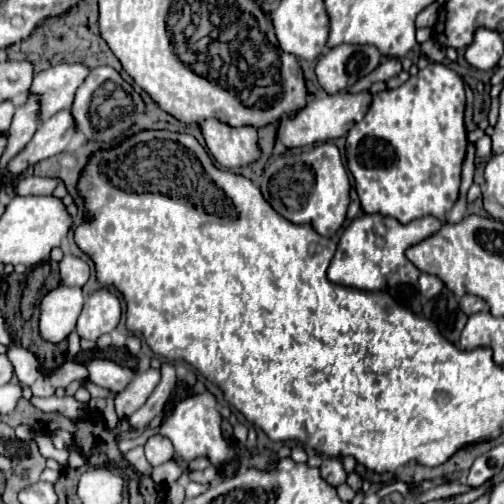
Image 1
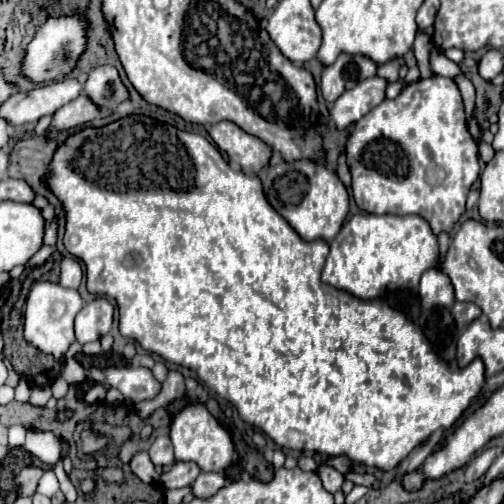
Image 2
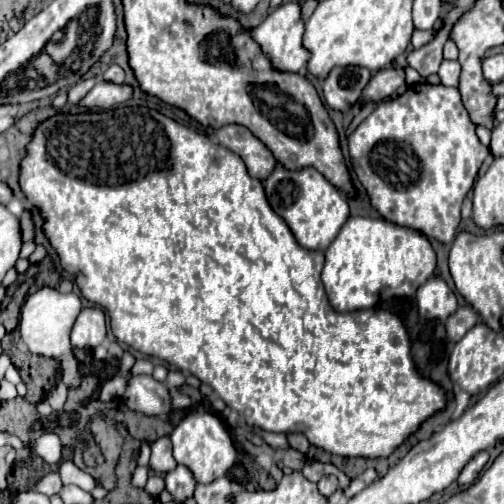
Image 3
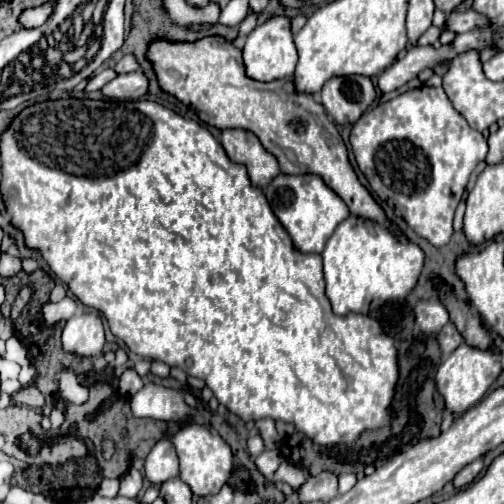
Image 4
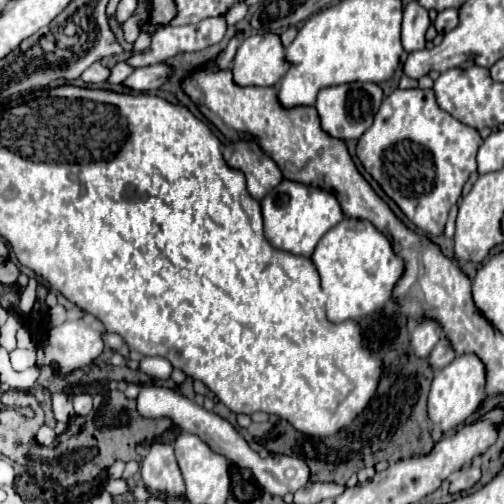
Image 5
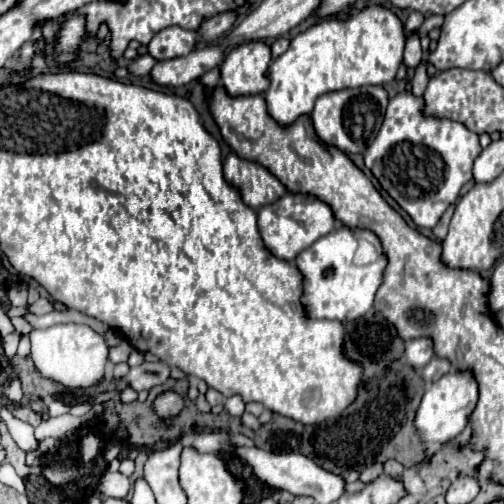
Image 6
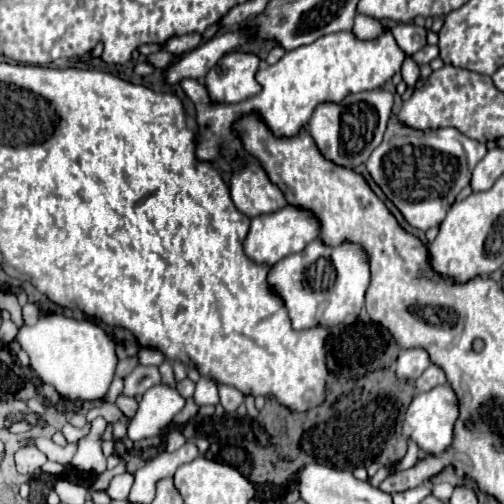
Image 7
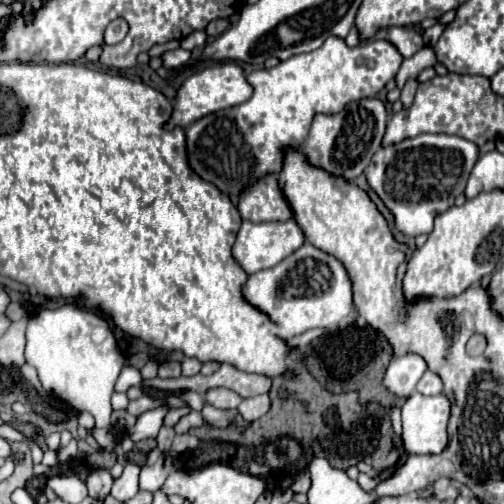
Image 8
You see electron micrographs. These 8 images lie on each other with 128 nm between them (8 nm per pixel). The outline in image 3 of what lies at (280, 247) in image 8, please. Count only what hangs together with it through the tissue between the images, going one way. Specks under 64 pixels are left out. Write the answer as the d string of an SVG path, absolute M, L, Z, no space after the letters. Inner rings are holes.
M278 164L274 172L264 180L264 190L274 212L286 220L298 244L308 250L324 252L348 218L348 202L342 190L330 184L316 168L288 170Z

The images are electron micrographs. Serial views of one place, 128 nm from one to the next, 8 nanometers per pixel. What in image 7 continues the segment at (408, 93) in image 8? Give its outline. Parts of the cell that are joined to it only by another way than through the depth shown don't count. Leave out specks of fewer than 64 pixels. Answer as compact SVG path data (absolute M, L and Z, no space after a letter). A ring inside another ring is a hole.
M406 56L404 64L402 64L402 78L404 78L404 82L406 82L408 86L414 86L416 80L418 80L418 76L420 76L418 64L412 60L412 56Z

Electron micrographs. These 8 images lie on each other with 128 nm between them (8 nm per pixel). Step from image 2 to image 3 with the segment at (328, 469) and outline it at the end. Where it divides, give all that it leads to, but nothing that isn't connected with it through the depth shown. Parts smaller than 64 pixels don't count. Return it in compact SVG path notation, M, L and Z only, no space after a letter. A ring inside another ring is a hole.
M324 476L320 482L318 482L318 490L322 496L332 496L336 490L338 490L338 478L336 476Z

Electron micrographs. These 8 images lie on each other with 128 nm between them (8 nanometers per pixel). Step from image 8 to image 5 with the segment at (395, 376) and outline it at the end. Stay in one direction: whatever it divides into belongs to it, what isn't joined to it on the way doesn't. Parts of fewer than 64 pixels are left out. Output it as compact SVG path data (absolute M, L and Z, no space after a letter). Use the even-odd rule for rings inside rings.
M420 318L418 326L414 326L412 336L410 336L416 356L428 356L432 352L432 348L436 346L436 342L440 340L440 336L442 336L440 322L436 322L432 318Z

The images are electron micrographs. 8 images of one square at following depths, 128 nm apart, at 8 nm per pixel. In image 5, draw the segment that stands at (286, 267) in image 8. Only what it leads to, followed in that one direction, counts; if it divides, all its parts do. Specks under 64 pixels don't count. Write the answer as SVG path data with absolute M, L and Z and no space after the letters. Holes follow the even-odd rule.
M344 218L318 242L312 260L322 276L326 292L326 314L332 322L360 320L380 310L392 298L394 284L404 274L404 260L396 256L390 240L366 220Z

